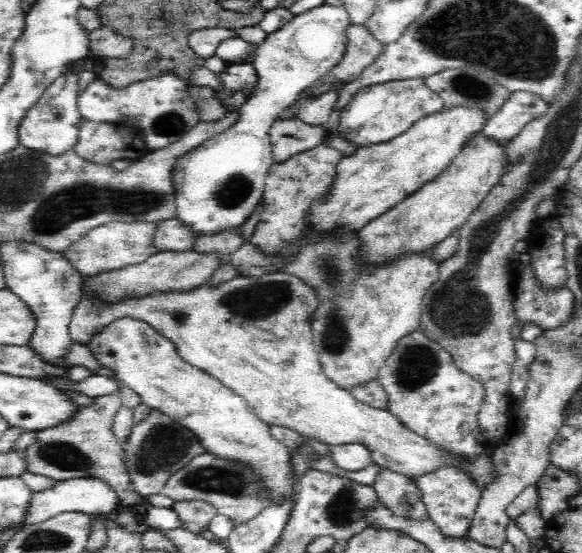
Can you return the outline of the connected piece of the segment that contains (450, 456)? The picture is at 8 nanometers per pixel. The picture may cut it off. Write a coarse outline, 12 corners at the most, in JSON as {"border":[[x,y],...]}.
{"border":[[295,274],[95,307],[70,325],[89,346],[132,316],[231,388],[271,426],[421,478],[465,455],[358,402],[322,369]]}

